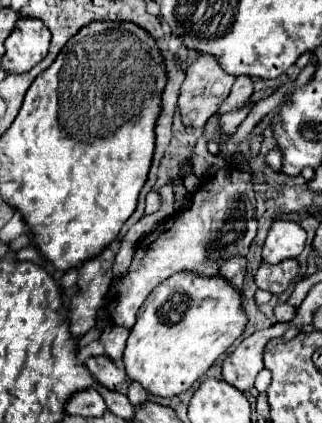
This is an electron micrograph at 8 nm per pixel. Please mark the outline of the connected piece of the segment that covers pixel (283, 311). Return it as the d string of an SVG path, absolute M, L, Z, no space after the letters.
M277 303L273 313L275 313L279 323L289 323L293 319L293 315L295 315L295 307L289 305L289 303Z

